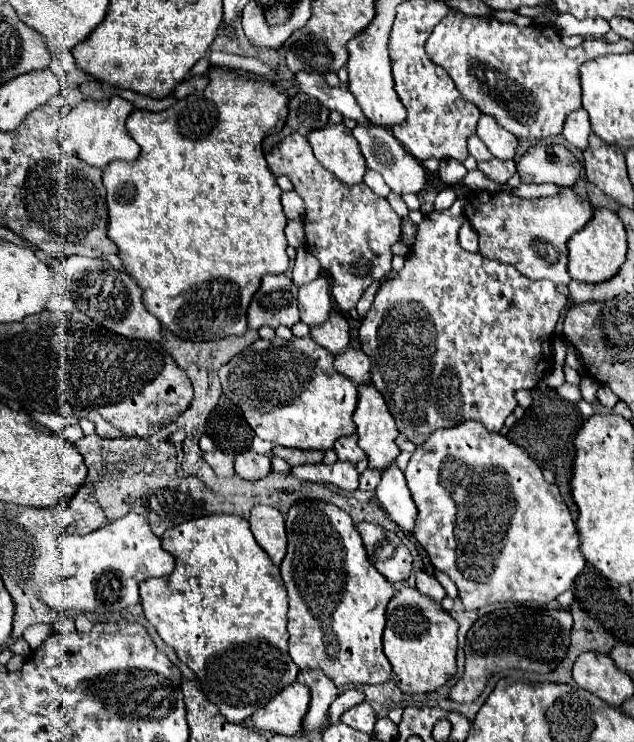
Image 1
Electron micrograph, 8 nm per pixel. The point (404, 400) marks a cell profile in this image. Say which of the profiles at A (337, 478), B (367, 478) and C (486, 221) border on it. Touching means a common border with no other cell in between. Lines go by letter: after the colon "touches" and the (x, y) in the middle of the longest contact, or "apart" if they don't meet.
A: apart
B: apart
C: touches (516, 269)

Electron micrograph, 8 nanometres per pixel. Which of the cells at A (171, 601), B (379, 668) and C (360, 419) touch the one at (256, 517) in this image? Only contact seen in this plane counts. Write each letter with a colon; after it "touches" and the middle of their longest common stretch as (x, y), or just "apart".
A: touches (260, 545)
B: touches (287, 540)
C: apart

